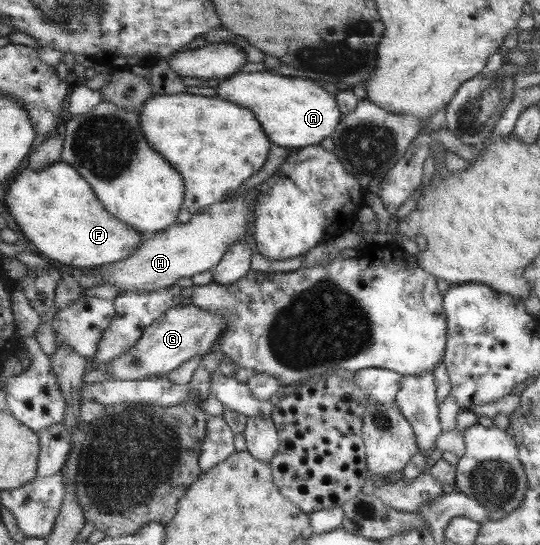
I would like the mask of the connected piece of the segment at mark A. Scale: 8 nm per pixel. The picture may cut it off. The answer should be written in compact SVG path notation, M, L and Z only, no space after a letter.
M240 72L223 80L215 90L217 97L232 101L253 111L272 143L284 148L304 148L319 145L325 137L332 137L343 115L334 95L325 91L317 82L297 78L295 75L293 77L289 77L289 75L283 77L283 75L275 75L275 73Z

